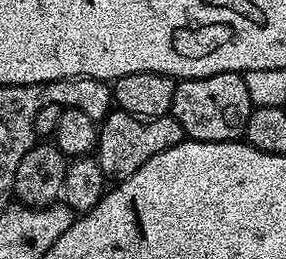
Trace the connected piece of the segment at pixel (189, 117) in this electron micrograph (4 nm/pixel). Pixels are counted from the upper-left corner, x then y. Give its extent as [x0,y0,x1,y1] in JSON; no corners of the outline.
[170,72,253,142]

